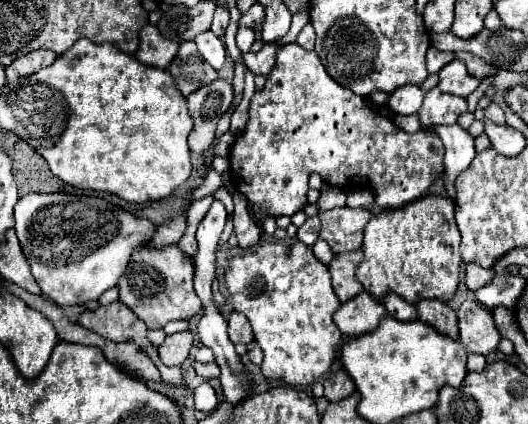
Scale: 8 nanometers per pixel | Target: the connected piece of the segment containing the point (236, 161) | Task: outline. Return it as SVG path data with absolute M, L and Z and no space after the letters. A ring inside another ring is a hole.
M297 43L285 45L277 53L275 67L265 81L265 87L251 97L249 123L245 133L231 147L231 177L239 193L247 197L255 219L267 215L293 215L307 203L311 173L319 173L325 183L335 187L363 185L375 193L375 203L387 209L399 209L413 199L419 199L443 173L445 147L433 127L423 127L417 133L405 133L391 119L379 115L365 105L361 95L341 87L323 69L315 51L301 49Z

